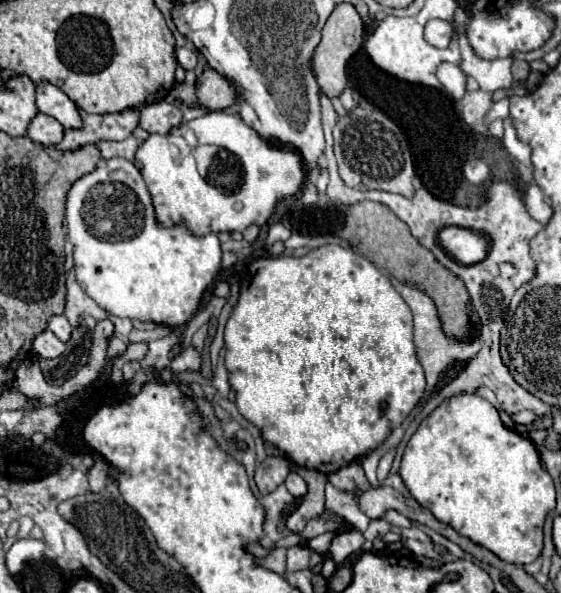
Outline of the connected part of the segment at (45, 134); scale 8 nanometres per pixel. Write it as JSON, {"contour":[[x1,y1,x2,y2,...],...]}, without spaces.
{"contour":[[38,113,28,125,28,137,42,145,56,145,62,141,62,135,64,127,54,117,48,117,44,113]]}

